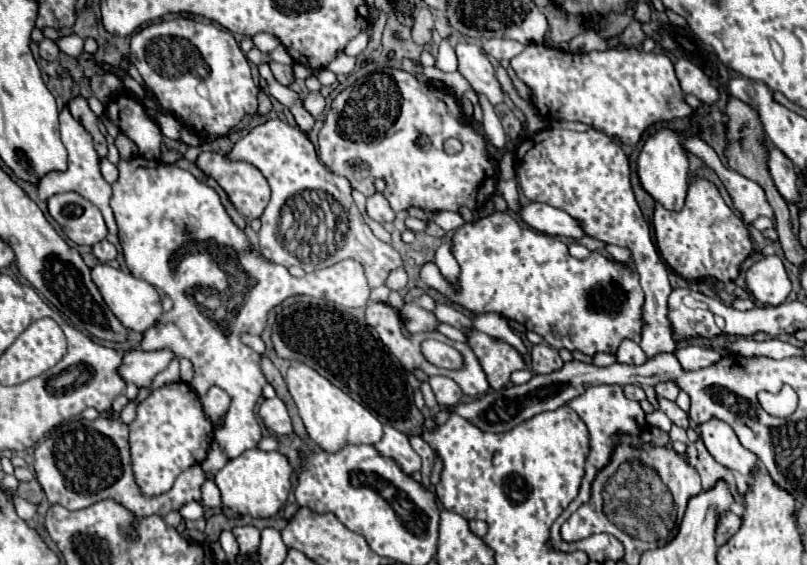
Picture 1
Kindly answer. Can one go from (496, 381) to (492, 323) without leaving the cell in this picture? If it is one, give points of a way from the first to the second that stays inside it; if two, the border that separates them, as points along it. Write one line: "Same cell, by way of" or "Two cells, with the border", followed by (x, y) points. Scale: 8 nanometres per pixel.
Two cells, with the border (475, 329), (513, 346), (528, 366)

